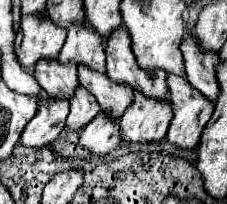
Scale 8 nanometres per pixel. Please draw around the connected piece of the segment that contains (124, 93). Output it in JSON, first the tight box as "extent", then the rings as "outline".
{"extent":[78,65,134,119],"outline":[[[84,65],[78,67],[78,77],[80,85],[98,99],[102,113],[106,113],[112,119],[122,119],[122,115],[126,113],[134,99],[134,91],[128,85],[116,85],[106,75],[94,73]]]}

